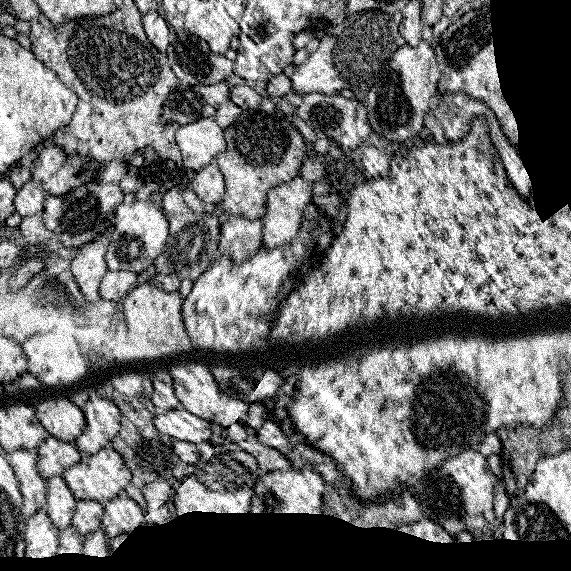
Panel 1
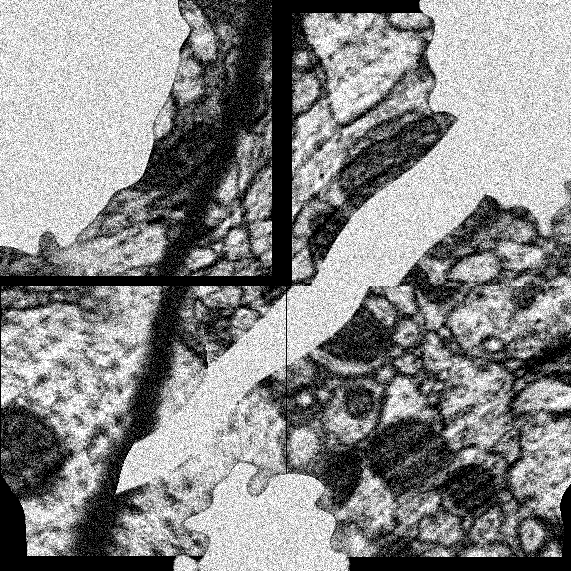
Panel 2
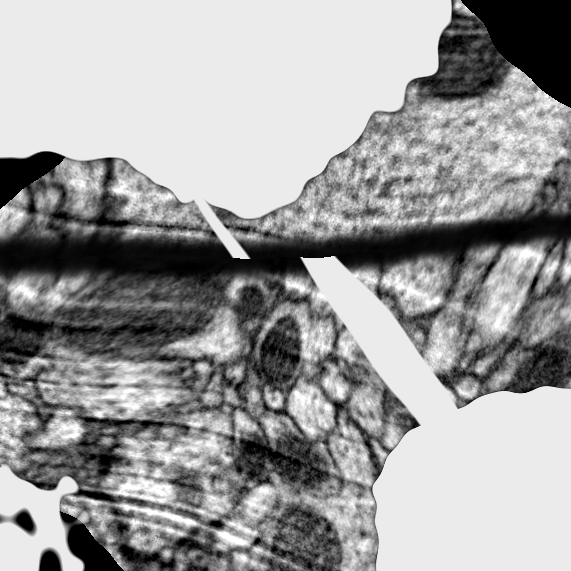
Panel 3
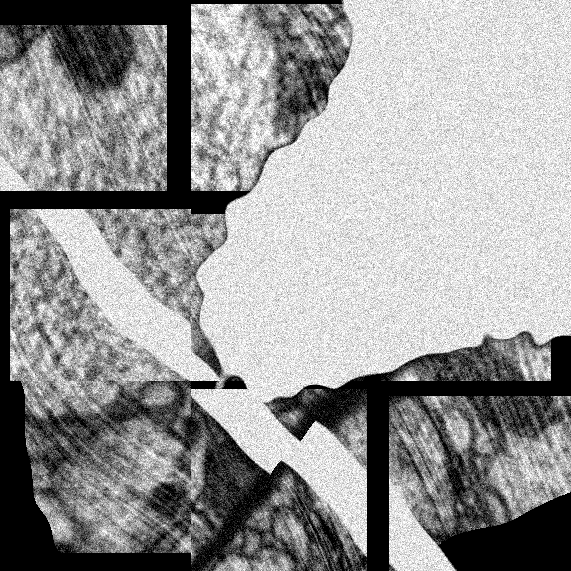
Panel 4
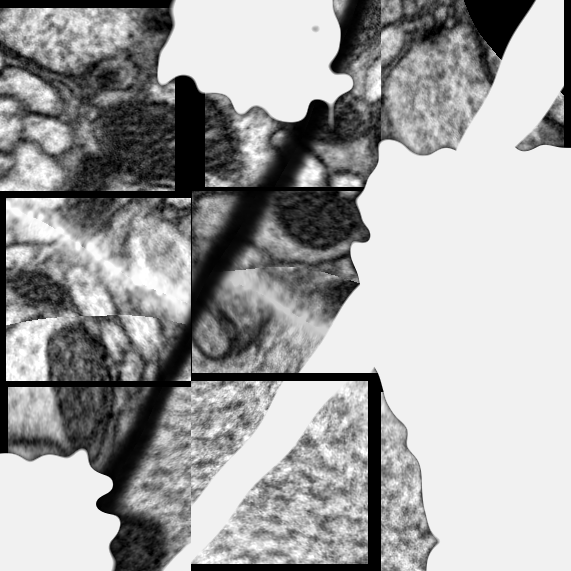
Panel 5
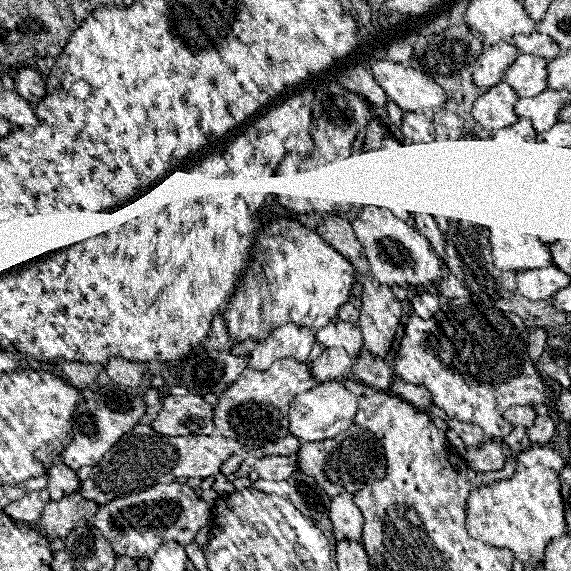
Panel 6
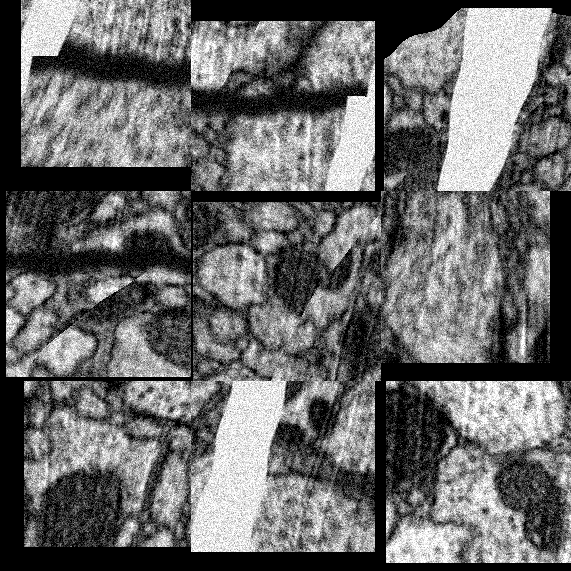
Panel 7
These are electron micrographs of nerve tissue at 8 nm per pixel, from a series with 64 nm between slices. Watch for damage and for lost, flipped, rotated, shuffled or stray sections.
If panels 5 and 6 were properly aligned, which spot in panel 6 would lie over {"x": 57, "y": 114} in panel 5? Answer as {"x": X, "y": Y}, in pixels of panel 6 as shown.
{"x": 548, "y": 303}

